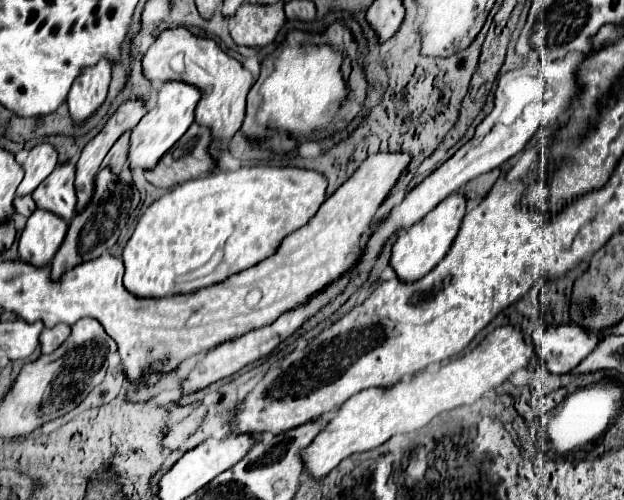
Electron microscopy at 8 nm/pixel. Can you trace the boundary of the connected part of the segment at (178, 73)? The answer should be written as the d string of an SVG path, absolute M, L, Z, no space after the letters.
M186 27L166 29L162 31L156 41L150 45L150 49L142 57L144 77L150 81L168 81L168 79L180 79L188 81L202 91L202 99L196 107L196 123L202 123L212 133L212 147L208 147L208 153L214 155L218 161L222 153L228 151L230 139L236 135L244 121L246 111L246 95L252 87L252 73L244 69L234 57L230 57L214 39L198 37L190 33Z

